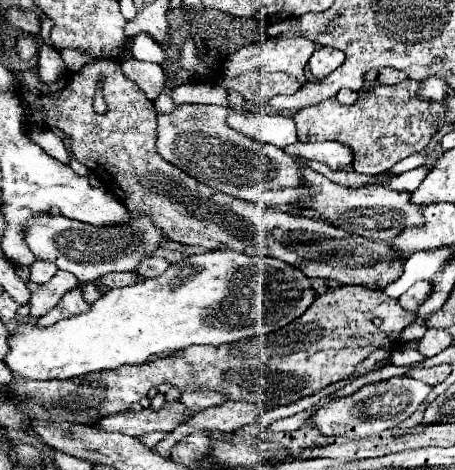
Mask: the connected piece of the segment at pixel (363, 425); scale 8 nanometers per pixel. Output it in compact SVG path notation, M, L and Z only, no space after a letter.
M408 376L390 378L386 382L368 384L352 396L332 400L328 406L318 410L318 414L312 418L312 424L326 436L348 436L348 438L374 436L406 420L410 414L414 414L416 408L428 398L430 392L432 392L432 386L426 382L420 382Z

